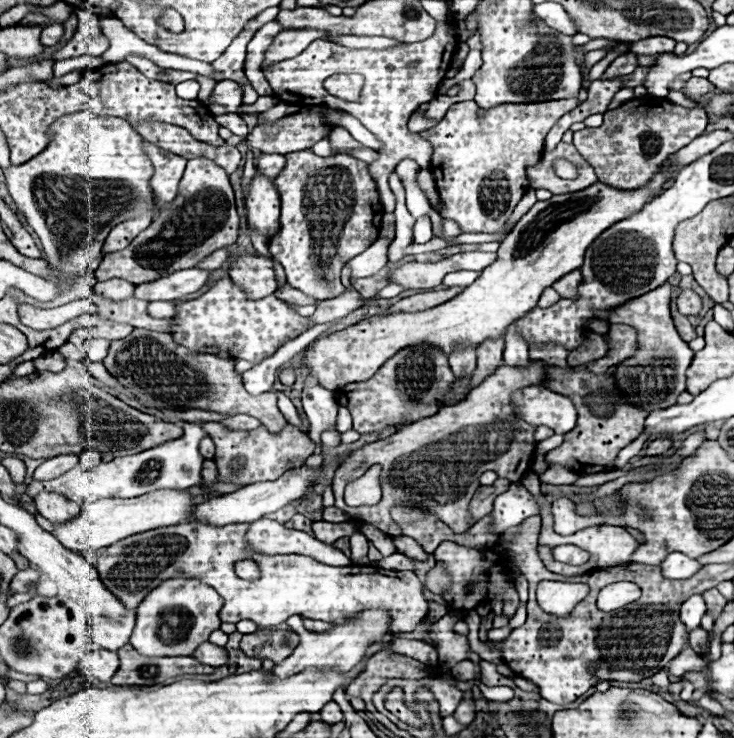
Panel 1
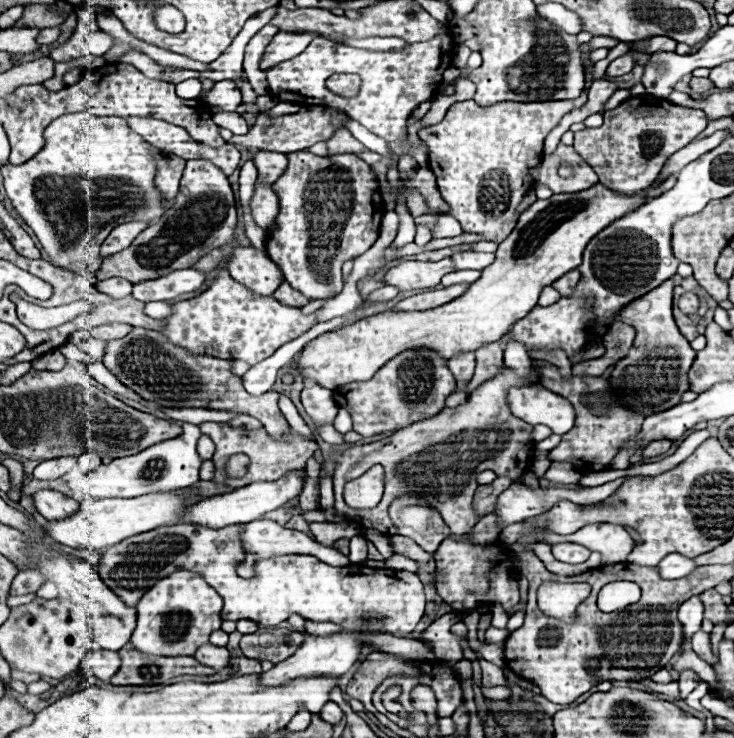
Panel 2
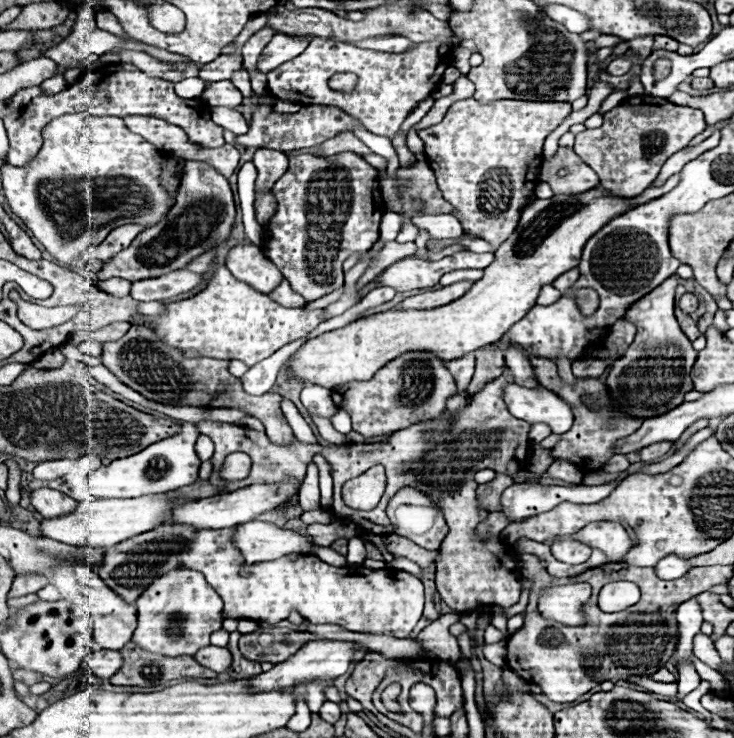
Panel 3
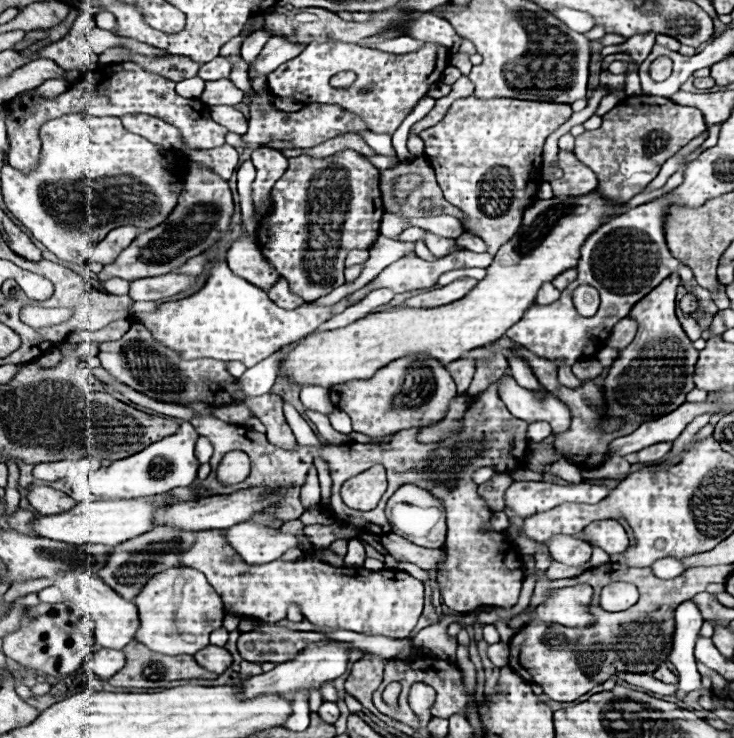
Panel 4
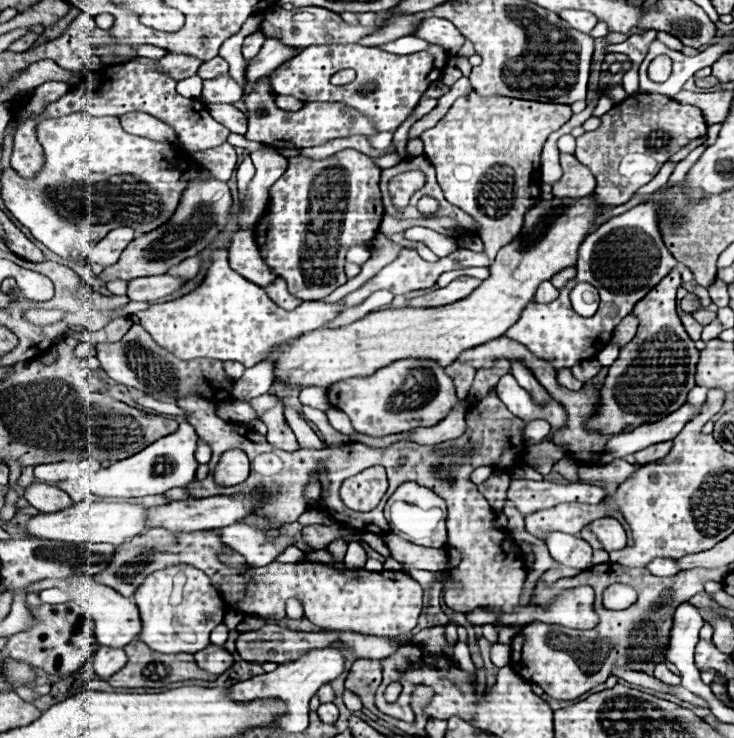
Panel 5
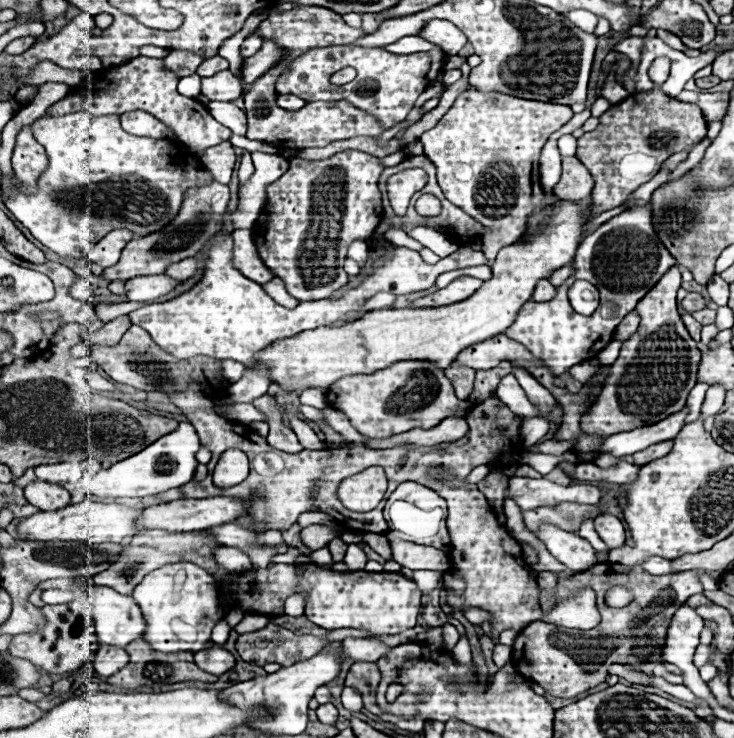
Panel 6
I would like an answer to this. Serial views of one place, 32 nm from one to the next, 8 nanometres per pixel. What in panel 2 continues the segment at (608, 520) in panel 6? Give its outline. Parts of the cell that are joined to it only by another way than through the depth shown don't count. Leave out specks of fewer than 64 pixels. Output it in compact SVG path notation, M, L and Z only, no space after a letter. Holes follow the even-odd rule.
M608 522L584 526L582 530L578 530L576 534L570 534L570 536L548 534L542 542L546 542L546 544L558 544L558 542L582 544L582 546L590 548L592 552L602 554L602 566L626 562L626 556L634 548L634 540L630 538L630 534L624 528L618 524L608 524Z

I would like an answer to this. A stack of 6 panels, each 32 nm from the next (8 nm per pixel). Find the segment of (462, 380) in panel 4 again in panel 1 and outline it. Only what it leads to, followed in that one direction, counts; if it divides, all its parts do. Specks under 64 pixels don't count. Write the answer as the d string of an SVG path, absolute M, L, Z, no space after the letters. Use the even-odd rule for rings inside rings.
M466 348L466 350L456 350L450 354L450 368L456 378L464 378L466 374L472 374L476 368L476 350Z

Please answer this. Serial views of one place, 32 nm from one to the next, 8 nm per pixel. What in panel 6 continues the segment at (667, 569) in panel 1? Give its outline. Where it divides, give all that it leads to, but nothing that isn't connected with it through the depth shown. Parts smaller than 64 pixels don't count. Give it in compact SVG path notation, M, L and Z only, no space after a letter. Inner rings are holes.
M646 558L646 560L642 562L642 568L644 568L648 574L654 574L654 576L672 574L670 560L666 560L666 558Z

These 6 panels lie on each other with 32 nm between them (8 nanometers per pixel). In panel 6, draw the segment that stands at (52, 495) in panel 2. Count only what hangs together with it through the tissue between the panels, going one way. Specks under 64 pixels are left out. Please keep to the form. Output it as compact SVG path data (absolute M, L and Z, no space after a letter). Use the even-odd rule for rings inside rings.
M42 480L30 482L24 488L24 496L32 506L40 508L42 512L70 506L70 492L64 490L60 484L52 484L52 482L42 482Z

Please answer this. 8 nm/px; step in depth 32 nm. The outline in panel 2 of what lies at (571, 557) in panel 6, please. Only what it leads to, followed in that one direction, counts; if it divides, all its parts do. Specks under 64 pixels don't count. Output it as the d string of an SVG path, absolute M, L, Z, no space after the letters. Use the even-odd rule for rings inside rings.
M562 542L562 544L554 544L552 546L552 554L556 560L560 562L566 562L566 564L582 564L588 560L590 556L590 550L586 550L584 546L578 546L578 544L572 544L572 542Z

